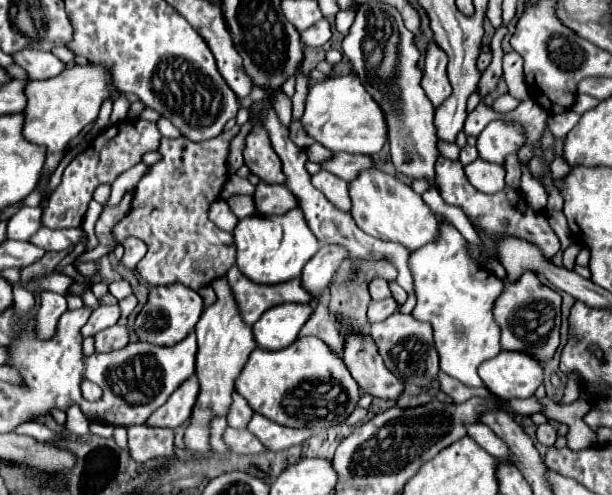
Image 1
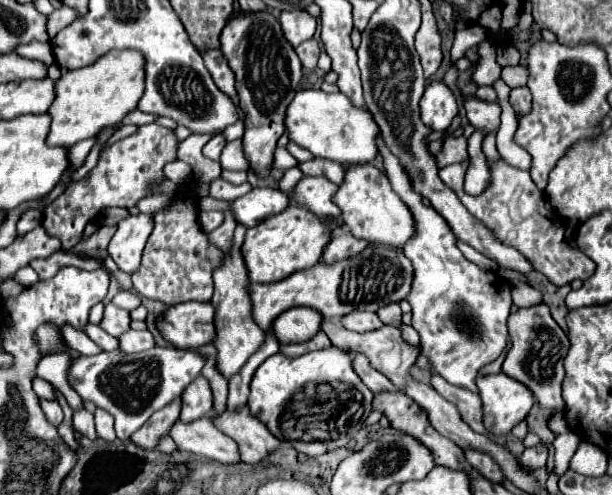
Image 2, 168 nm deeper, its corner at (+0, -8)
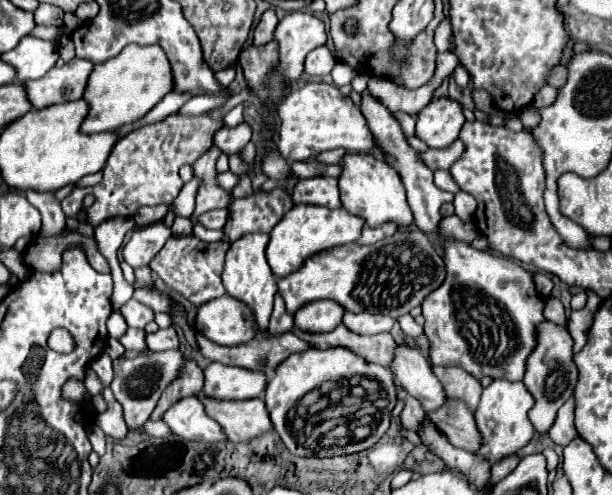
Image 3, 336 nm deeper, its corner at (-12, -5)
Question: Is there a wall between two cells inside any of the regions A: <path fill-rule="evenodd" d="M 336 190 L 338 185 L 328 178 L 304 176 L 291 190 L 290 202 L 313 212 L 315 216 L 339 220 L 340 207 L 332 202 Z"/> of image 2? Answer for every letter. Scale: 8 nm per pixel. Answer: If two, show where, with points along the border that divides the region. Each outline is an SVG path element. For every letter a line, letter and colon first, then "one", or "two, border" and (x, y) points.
A: one

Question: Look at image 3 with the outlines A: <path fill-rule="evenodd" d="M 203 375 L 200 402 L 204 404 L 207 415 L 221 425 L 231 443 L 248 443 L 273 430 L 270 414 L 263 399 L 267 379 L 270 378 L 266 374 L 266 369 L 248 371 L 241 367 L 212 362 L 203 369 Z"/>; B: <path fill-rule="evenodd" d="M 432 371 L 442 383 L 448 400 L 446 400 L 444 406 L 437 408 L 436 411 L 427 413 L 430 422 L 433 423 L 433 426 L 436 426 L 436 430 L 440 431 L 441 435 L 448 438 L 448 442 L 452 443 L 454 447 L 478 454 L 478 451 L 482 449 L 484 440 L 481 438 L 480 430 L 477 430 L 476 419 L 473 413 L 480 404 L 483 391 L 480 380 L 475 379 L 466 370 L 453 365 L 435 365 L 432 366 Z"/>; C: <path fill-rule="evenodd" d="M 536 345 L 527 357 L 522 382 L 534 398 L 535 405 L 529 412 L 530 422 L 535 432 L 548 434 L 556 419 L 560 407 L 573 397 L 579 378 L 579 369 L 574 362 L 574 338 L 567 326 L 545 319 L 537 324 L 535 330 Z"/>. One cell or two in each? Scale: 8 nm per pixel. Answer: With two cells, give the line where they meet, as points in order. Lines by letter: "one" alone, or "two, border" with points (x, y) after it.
A: two, border (201, 395), (222, 400), (262, 396)
B: two, border (448, 399), (461, 400), (472, 413)
C: one

